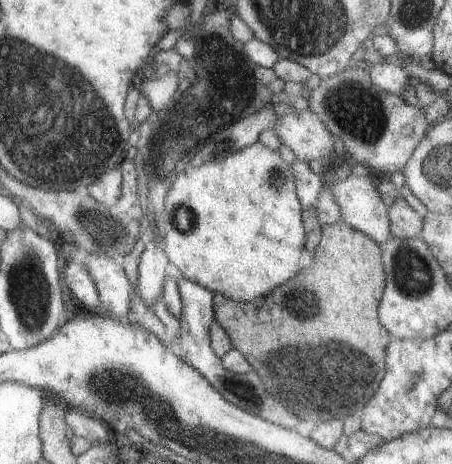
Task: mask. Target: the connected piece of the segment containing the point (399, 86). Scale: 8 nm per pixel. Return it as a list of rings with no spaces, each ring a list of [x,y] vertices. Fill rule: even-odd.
[[[380,60],[366,66],[371,85],[376,85],[384,95],[400,95],[411,79],[408,69],[401,67],[399,61]]]

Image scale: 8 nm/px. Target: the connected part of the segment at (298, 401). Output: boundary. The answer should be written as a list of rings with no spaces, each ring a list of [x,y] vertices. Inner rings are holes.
[[[338,221],[322,226],[315,250],[314,260],[306,268],[266,296],[252,302],[238,302],[220,293],[215,293],[213,298],[215,321],[229,336],[232,347],[260,374],[266,392],[290,404],[294,416],[310,420],[313,426],[322,424],[322,420],[334,420],[334,416],[350,416],[350,412],[358,412],[358,408],[366,406],[385,375],[386,348],[393,338],[378,322],[378,302],[384,294],[386,280],[380,260],[381,246],[367,234]],[[294,344],[320,346],[296,348]]]

